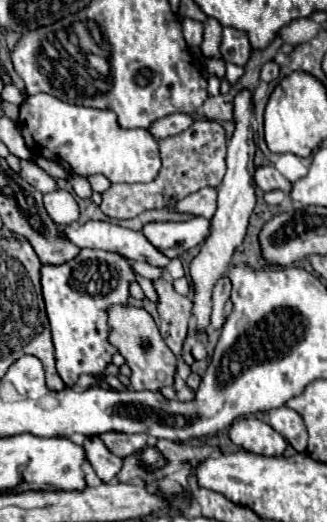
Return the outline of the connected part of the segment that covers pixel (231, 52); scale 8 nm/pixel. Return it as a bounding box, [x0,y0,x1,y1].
[222,28,252,66]

